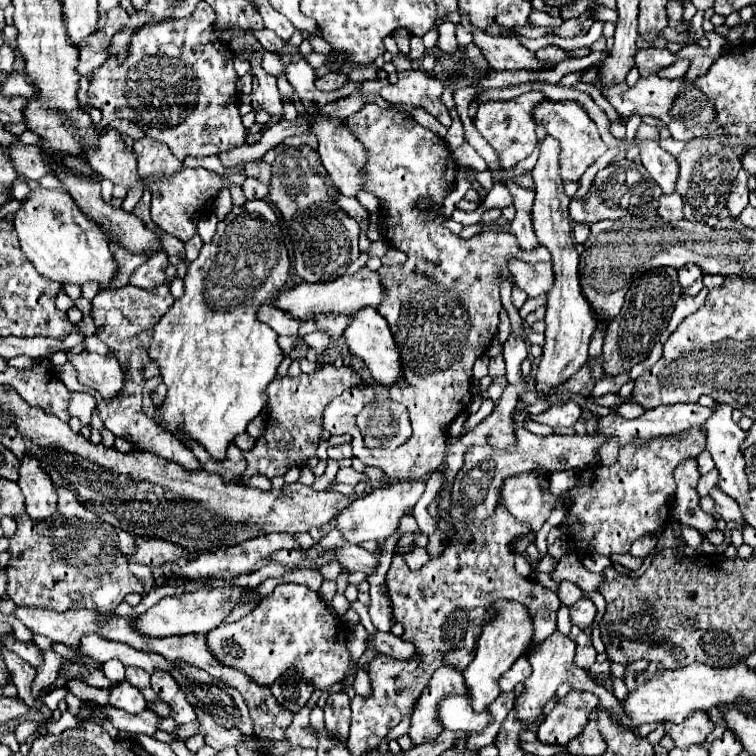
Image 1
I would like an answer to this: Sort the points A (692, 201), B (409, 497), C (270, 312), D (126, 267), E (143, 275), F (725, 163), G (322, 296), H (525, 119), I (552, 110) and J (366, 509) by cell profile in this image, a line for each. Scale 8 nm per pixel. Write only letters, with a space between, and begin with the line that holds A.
A F
B J
C
D
E
G
H
I

